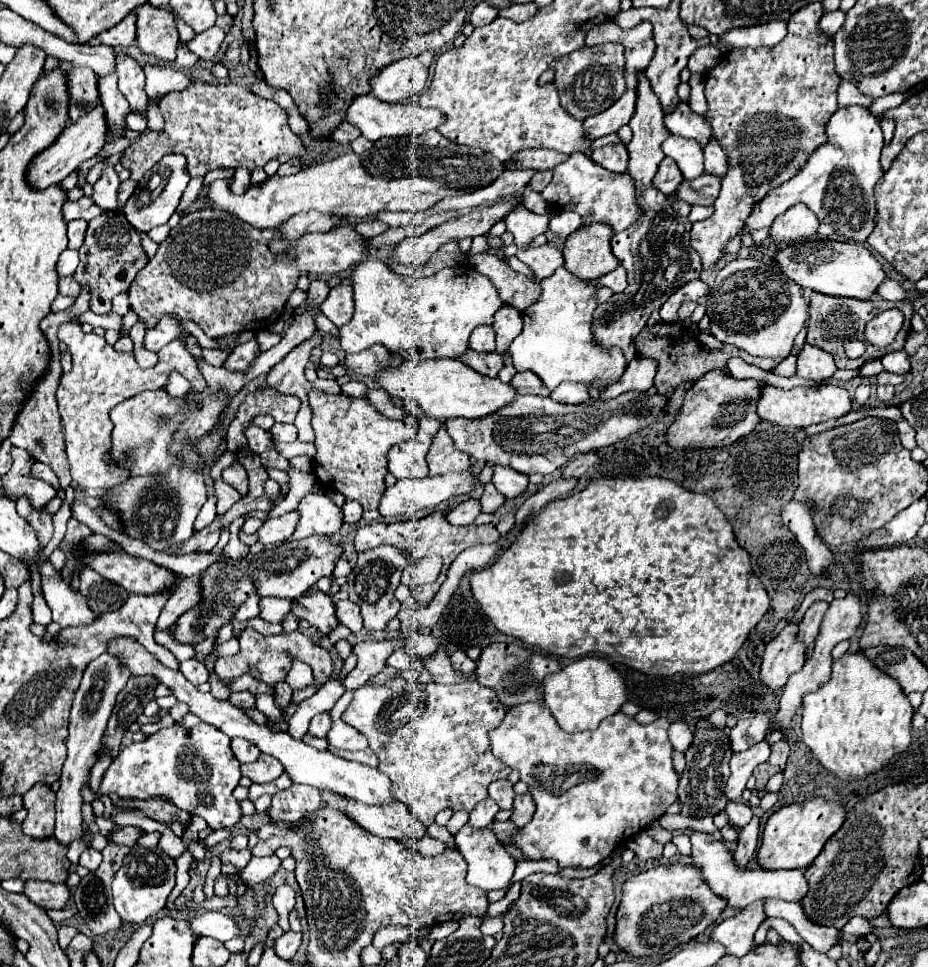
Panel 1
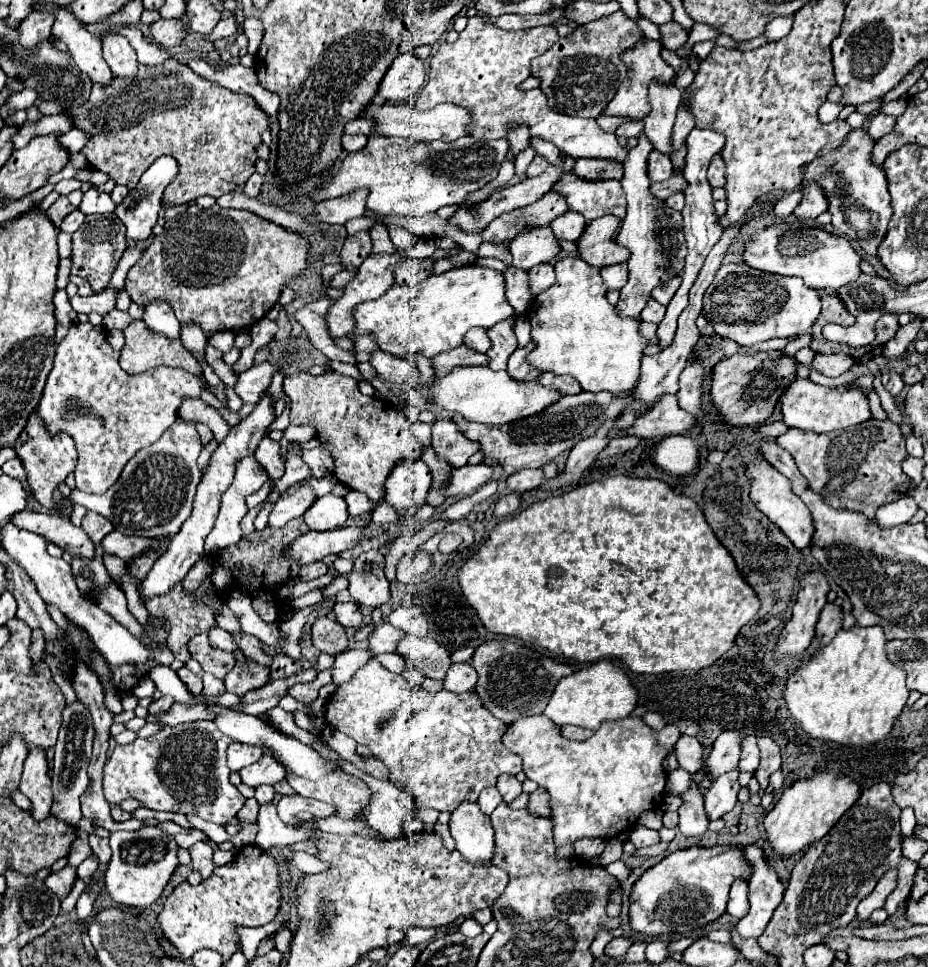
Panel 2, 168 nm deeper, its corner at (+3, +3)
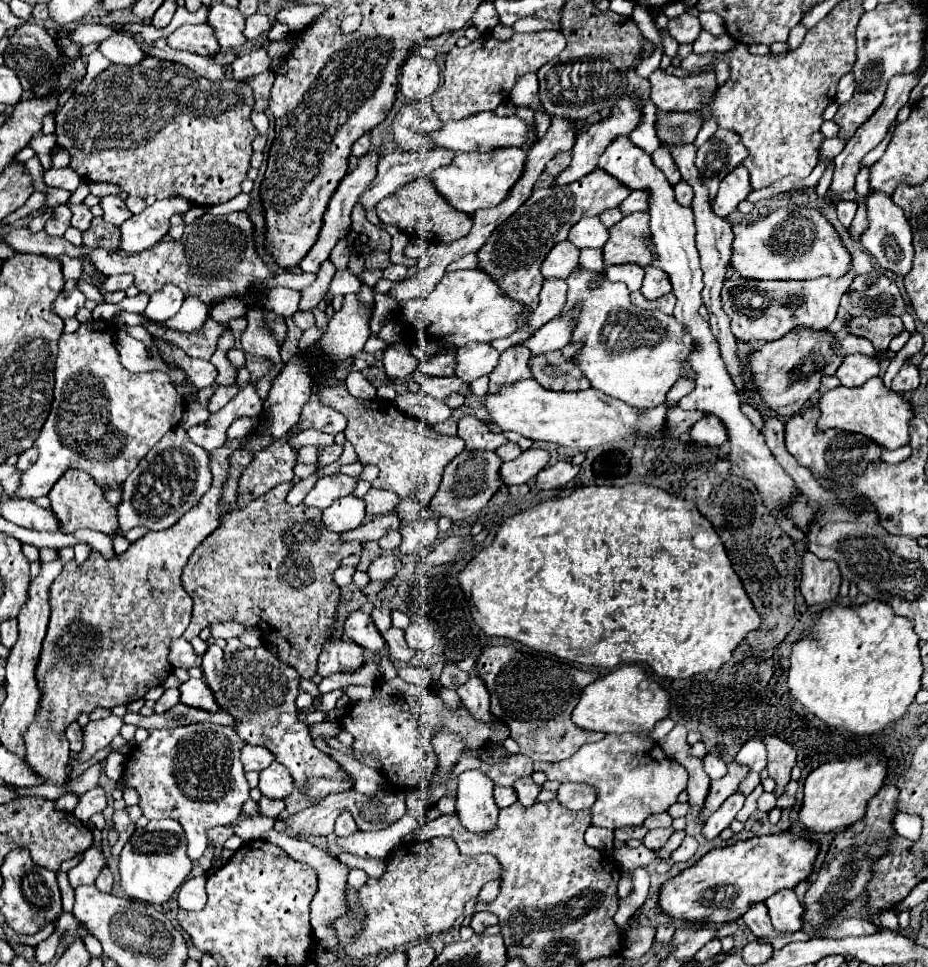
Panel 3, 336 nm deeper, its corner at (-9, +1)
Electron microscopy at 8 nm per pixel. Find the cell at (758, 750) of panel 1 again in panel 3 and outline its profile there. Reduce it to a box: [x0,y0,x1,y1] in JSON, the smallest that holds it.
[702,793,746,839]

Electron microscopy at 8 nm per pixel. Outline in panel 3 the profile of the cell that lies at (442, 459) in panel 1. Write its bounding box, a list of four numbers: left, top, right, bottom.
[458,415,508,451]

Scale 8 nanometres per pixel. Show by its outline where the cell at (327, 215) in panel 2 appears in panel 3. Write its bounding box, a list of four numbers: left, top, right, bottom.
[360,149,454,211]

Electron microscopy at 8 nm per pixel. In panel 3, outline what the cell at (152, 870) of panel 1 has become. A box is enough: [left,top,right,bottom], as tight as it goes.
[120,821,192,903]

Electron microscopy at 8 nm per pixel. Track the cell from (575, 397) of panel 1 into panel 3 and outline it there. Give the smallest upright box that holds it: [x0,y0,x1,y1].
[530,345,590,391]

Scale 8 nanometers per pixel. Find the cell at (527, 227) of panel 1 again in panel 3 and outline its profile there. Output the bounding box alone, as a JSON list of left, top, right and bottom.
[542,241,578,277]

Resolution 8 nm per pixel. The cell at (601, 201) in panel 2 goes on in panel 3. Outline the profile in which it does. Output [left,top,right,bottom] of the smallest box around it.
[600,207,624,227]

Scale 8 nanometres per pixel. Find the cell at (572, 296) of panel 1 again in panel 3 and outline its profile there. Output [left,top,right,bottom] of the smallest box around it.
[560,265,694,409]

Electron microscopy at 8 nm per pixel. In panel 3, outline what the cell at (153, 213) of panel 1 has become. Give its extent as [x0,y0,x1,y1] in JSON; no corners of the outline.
[120,211,170,255]

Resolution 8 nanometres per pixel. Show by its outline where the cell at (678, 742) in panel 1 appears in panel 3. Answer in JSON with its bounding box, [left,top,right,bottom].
[702,753,726,779]

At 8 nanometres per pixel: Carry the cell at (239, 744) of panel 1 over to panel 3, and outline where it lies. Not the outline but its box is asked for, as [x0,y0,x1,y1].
[240,743,274,771]

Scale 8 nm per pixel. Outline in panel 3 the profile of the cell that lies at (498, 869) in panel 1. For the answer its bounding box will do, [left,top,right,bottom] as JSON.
[456,771,500,835]

